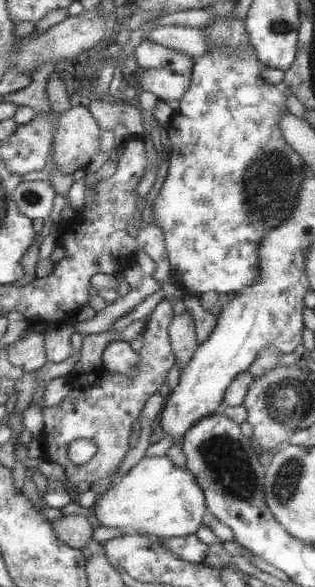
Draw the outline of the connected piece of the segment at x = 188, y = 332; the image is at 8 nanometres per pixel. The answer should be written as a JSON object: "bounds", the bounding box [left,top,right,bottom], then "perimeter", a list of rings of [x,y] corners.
{"bounds":[169,309,200,371],"perimeter":[[[188,309],[184,315],[176,314],[169,332],[177,367],[181,371],[192,361],[200,346],[196,337],[196,325]]]}

